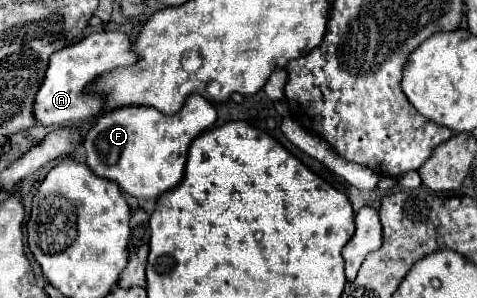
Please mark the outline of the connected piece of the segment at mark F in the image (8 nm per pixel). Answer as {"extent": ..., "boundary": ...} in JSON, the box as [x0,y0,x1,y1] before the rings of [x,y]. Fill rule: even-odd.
{"extent":[84,94,214,198],"boundary":[[[190,94],[184,106],[172,116],[150,106],[114,108],[98,114],[92,122],[84,140],[86,164],[92,172],[114,180],[124,192],[136,198],[158,198],[162,192],[180,184],[190,142],[204,130],[212,128],[214,122],[214,106],[198,94]]]}

